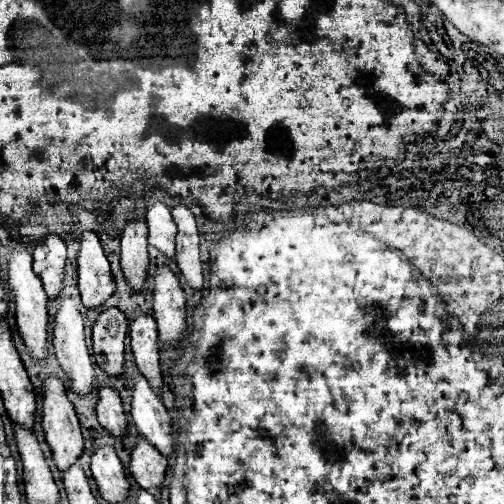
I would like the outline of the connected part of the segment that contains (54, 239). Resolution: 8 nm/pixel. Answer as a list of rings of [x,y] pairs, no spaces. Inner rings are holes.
[[[48,236],[34,248],[34,272],[42,278],[44,290],[50,300],[56,300],[62,292],[66,266],[66,244],[58,236]]]

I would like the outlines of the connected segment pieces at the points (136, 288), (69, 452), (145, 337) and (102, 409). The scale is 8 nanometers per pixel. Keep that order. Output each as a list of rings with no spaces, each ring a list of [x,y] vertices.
[[[132,220],[122,232],[122,274],[132,288],[132,292],[142,292],[146,288],[146,276],[150,268],[146,242],[146,222]]]
[[[48,378],[44,384],[42,426],[58,470],[68,470],[82,456],[84,438],[74,406],[66,396],[66,386],[58,378]]]
[[[140,314],[130,326],[132,352],[136,358],[136,366],[140,374],[152,384],[154,392],[160,396],[162,392],[162,372],[160,372],[160,346],[158,346],[158,330],[154,318]]]
[[[104,386],[98,392],[98,420],[104,426],[104,430],[108,430],[108,434],[112,436],[126,436],[128,428],[126,428],[126,414],[122,410],[122,402],[116,390]]]

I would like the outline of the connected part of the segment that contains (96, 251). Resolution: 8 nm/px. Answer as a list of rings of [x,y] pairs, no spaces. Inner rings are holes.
[[[84,232],[78,252],[78,288],[86,308],[102,306],[116,290],[110,262],[94,232]]]

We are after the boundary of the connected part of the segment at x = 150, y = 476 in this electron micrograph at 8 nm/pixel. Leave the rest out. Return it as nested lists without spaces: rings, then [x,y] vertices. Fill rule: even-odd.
[[[144,438],[138,440],[138,446],[132,450],[132,462],[130,462],[130,472],[138,486],[146,492],[150,492],[156,500],[160,500],[160,490],[162,482],[166,476],[168,460],[152,444],[148,444]]]

